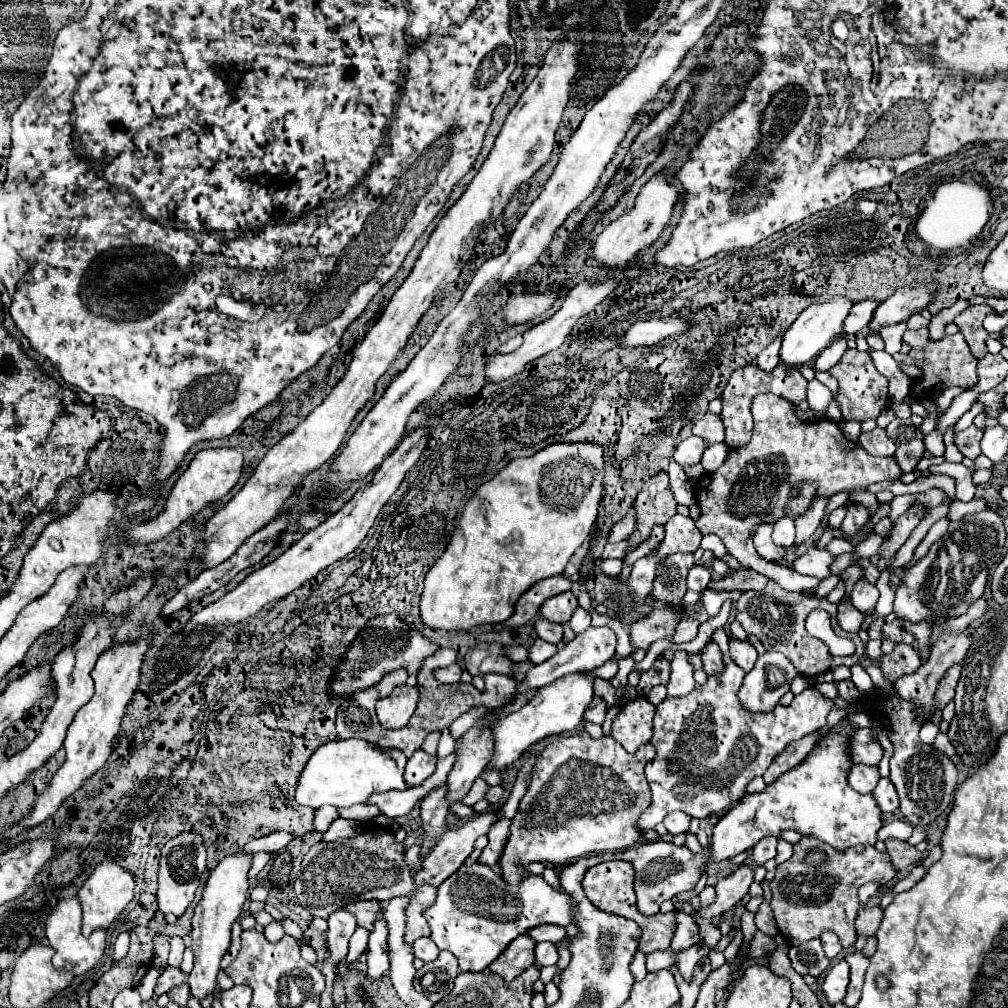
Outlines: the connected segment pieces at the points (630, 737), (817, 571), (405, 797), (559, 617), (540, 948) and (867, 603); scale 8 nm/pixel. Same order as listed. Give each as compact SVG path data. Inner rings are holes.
M646 696L628 700L614 718L612 738L618 740L626 752L634 754L640 746L650 742L654 714L656 706Z
M810 548L806 554L802 554L800 558L796 558L796 562L792 564L792 568L798 574L806 574L806 576L814 576L818 580L826 580L830 578L830 566L836 558L830 552L822 552L816 548Z
M428 778L422 786L418 788L408 788L404 792L382 792L376 794L374 798L370 798L370 804L378 804L382 808L382 812L386 812L386 816L390 818L398 818L398 816L408 816L410 810L416 806L418 800L422 800L428 792L428 788L434 788L432 778Z
M562 592L560 596L546 600L540 608L540 614L542 614L542 618L546 618L550 622L566 624L572 618L576 608L578 608L576 596L572 592Z
M538 942L536 944L536 962L542 966L556 966L558 964L558 948L552 942Z
M866 578L858 580L858 582L854 584L854 590L852 590L852 594L850 594L850 598L852 598L852 604L854 604L854 606L856 606L860 612L874 610L876 602L878 602L878 596L880 596L878 588L876 588L874 584L870 584Z

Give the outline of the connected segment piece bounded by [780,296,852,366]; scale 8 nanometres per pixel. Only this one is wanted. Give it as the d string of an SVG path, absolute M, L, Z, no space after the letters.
M836 296L824 304L812 304L810 308L806 308L796 322L784 332L782 338L782 348L780 348L780 360L786 366L804 366L808 364L812 358L816 358L836 334L842 334L842 322L848 316L852 308L852 302L848 298Z

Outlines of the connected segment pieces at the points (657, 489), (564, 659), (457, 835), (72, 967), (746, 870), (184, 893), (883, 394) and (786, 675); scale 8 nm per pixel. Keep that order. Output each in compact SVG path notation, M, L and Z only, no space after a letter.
M664 472L650 476L634 500L636 530L626 540L626 554L644 544L656 526L664 526L676 514L676 506L678 504L668 486L668 476Z
M590 626L586 630L586 634L578 634L572 642L568 642L566 646L562 646L558 650L558 654L538 666L534 666L528 674L526 674L526 684L530 688L542 688L566 674L574 674L574 672L592 672L594 668L602 666L606 660L610 660L615 654L617 645L617 637L613 630L607 626L593 627Z
M478 814L468 824L446 830L446 834L438 840L438 846L434 846L434 850L424 858L422 870L412 876L414 884L442 884L470 856L476 838L480 834L488 834L494 818L494 814Z
M78 898L62 900L46 920L46 938L56 952L52 958L52 964L58 970L72 972L74 976L82 976L88 970L92 970L100 962L100 958L104 956L104 950L106 950L106 930L96 930L92 936L84 938L80 932L80 926L82 926L82 906L80 906Z
M742 864L736 872L732 872L730 876L726 876L724 880L720 880L716 884L716 900L712 902L712 906L700 908L698 914L702 918L720 916L728 908L732 908L734 902L740 902L748 894L748 888L750 888L752 882L754 882L752 868L746 866L746 864Z
M182 832L174 840L166 842L160 854L160 876L158 876L158 906L162 914L182 916L190 902L194 900L194 892L198 888L200 876L206 870L206 848L202 844L202 836L196 832Z
M846 348L844 356L840 362L830 370L830 374L838 380L838 406L842 412L844 420L876 420L880 410L888 404L888 380L876 370L870 352L860 352L860 350L850 350Z
M766 652L758 656L756 666L744 676L738 690L738 700L748 712L772 712L780 698L790 690L790 682L796 676L794 666L784 654Z

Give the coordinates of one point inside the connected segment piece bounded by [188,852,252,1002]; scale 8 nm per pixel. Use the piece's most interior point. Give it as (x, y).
(225, 892)

